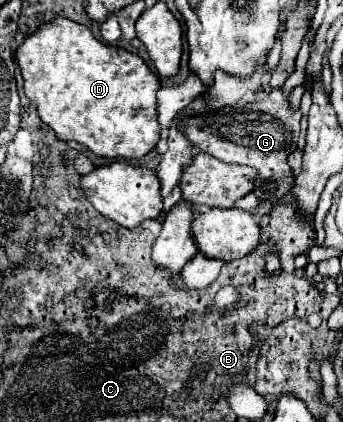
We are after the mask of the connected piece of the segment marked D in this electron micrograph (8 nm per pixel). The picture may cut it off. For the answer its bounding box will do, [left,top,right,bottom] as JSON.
[16,17,160,159]

